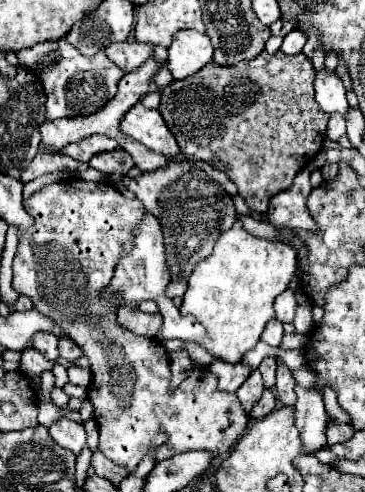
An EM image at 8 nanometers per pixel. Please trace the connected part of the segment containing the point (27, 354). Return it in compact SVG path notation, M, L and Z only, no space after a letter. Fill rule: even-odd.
M26 348L22 350L22 358L20 358L20 372L24 374L42 374L44 370L52 370L52 362L48 362L38 350L34 348Z

